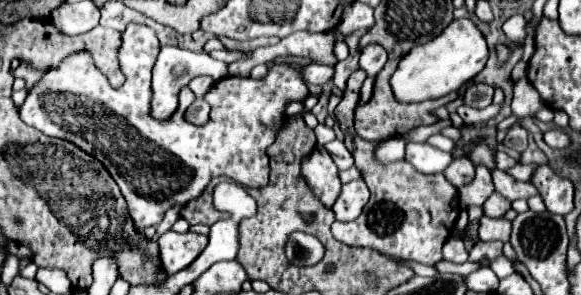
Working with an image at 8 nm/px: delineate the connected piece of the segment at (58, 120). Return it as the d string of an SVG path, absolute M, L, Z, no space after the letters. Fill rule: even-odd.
M127 24L119 48L119 64L125 74L125 84L121 88L111 88L107 78L95 68L93 58L87 52L79 52L67 56L57 68L47 70L43 78L29 90L25 102L17 108L25 124L37 128L45 136L61 138L77 144L77 148L97 158L107 168L107 172L117 182L123 198L127 200L129 214L137 230L143 230L147 226L157 226L163 220L163 214L171 206L181 206L201 196L205 186L215 176L227 176L247 188L267 186L269 182L267 148L275 142L277 128L281 126L281 122L289 120L285 114L285 106L293 100L303 102L309 96L303 74L295 68L283 66L283 70L269 70L259 80L227 76L214 83L211 90L205 94L205 102L211 106L209 120L205 126L195 126L185 120L185 112L189 104L193 104L195 100L195 94L188 86L179 93L179 108L173 114L173 118L159 122L149 116L152 68L159 51L159 38L151 28L143 24Z

